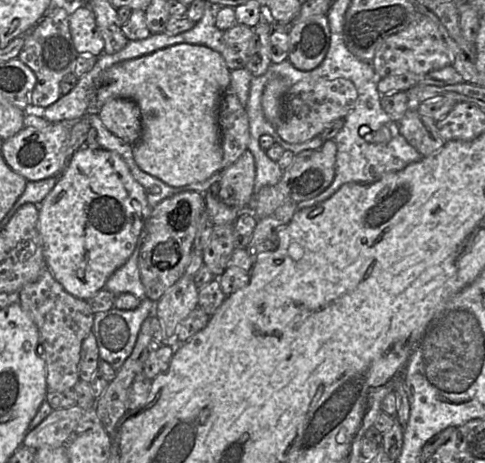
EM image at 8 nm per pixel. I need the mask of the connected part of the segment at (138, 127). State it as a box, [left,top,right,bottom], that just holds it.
[99,98,142,145]

